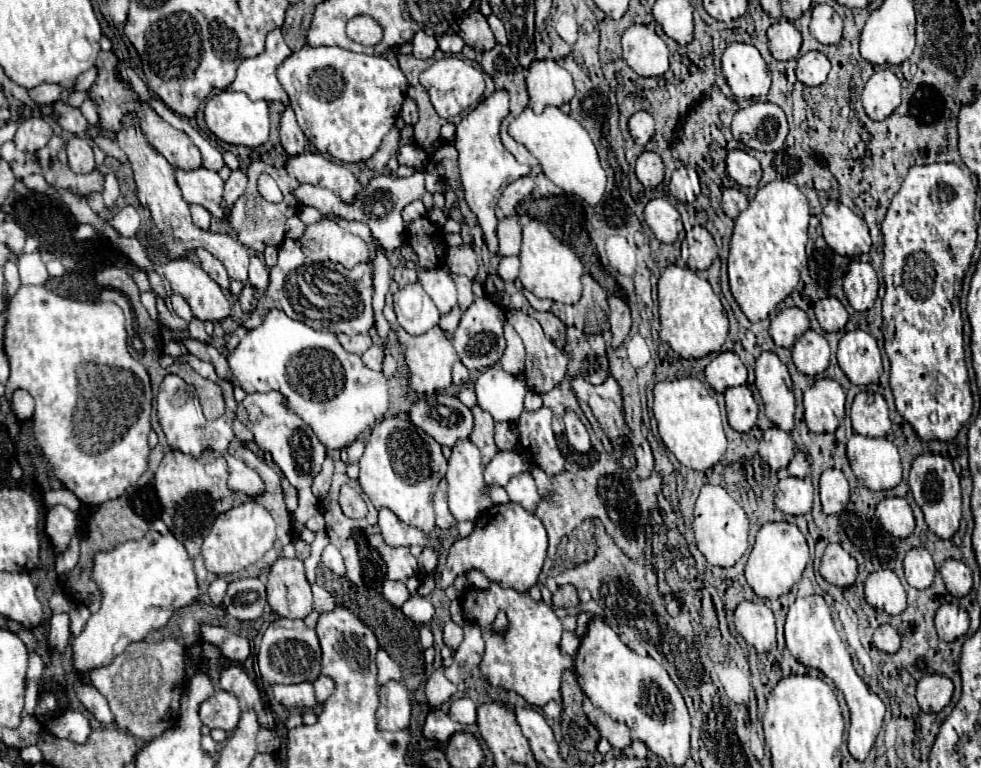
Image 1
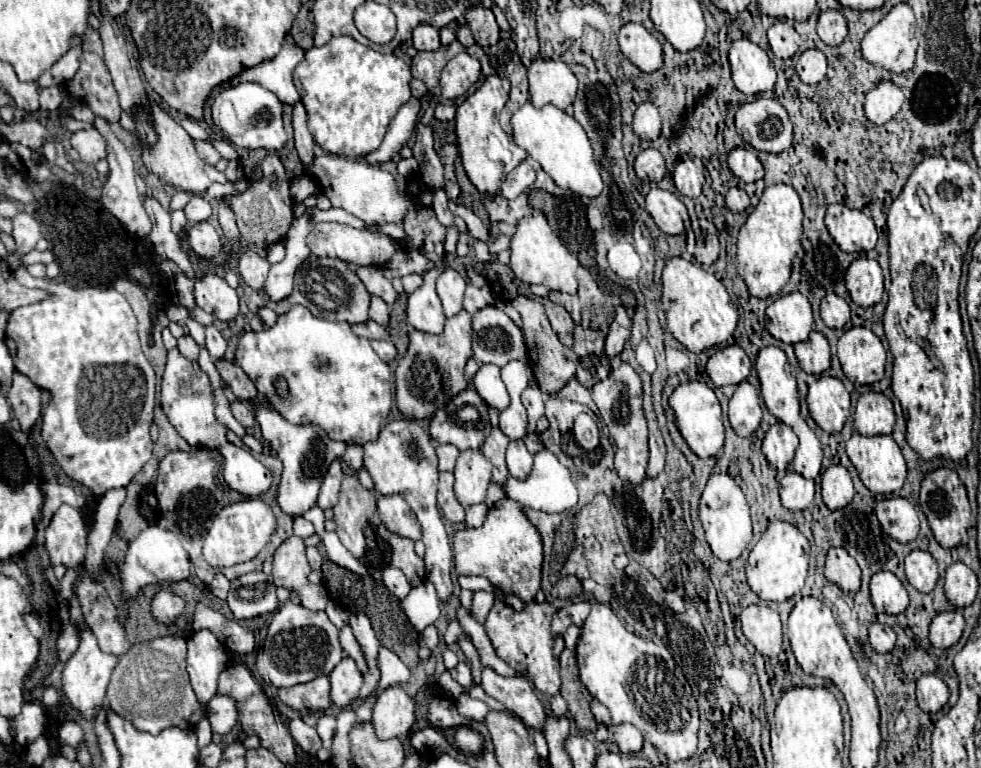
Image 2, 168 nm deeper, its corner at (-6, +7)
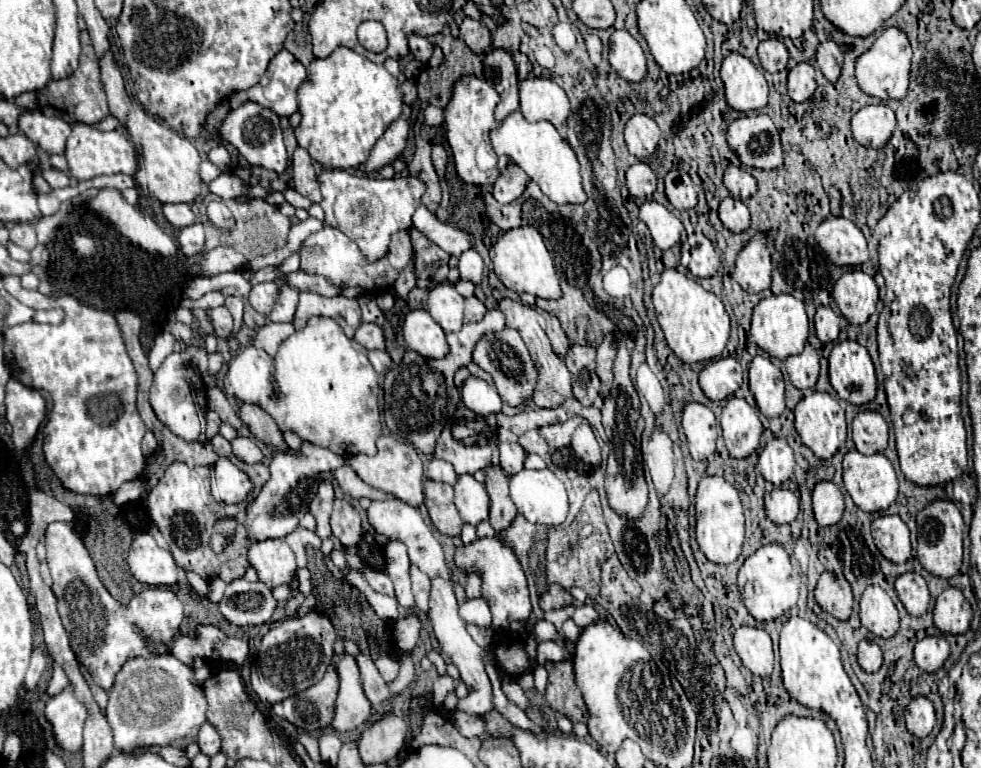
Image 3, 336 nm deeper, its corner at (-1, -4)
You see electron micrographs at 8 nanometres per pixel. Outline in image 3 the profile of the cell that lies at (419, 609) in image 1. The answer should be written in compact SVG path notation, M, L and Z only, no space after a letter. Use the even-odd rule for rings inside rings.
M406 615L402 619L396 621L394 625L394 639L396 639L396 645L402 649L402 651L412 651L414 645L418 643L420 639L420 629L422 629L422 621L418 615Z

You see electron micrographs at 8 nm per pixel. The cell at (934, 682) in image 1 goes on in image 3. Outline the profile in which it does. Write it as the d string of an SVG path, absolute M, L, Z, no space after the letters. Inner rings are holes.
M914 697L908 707L906 707L906 727L912 735L918 739L926 737L932 727L936 725L936 715L934 715L934 705L928 697Z

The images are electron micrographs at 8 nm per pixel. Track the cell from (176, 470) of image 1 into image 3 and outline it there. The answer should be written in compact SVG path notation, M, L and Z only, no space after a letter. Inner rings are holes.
M215 435L210 442L217 450L219 457L227 457L234 465L250 477L254 477L254 489L246 501L236 505L226 505L214 501L211 495L210 479L212 474L211 467L188 467L186 463L172 463L164 477L158 481L158 485L150 491L150 495L146 497L146 507L150 513L150 519L156 523L156 527L170 537L170 551L176 559L176 563L186 569L186 571L194 571L200 577L204 577L206 581L214 579L214 577L222 577L222 579L236 579L236 577L244 577L246 569L250 569L250 561L248 561L248 549L256 542L248 537L245 527L246 507L251 503L262 489L262 485L270 479L270 469L264 463L248 465L241 462L234 456L232 447L222 435ZM218 517L232 517L238 523L236 535L232 539L232 543L228 543L228 547L224 549L220 555L212 553L208 547L208 539L210 539L210 531L212 525Z

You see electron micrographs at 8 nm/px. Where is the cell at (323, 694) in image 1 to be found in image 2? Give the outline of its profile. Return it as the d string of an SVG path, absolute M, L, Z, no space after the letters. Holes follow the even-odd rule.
M345 656L329 674L331 680L331 700L339 708L347 708L359 700L361 690L361 672L353 658Z

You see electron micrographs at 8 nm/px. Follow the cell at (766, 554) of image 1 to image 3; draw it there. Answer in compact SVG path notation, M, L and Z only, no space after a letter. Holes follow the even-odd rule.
M770 543L762 545L754 555L750 555L738 571L738 589L742 601L750 615L756 621L772 621L784 615L788 609L796 607L798 589L800 589L800 573L794 573L790 563L790 555L786 553L784 545Z

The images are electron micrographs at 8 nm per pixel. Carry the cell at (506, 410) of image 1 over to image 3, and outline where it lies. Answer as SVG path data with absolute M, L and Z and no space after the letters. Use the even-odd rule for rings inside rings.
M470 377L462 385L462 401L468 409L472 409L476 415L496 415L502 411L502 397L498 395L496 387L488 385L482 379Z

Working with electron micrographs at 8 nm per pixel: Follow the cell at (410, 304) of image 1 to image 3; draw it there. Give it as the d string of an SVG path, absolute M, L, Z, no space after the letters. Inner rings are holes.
M412 309L402 325L404 341L422 357L440 359L448 353L448 343L442 327L432 319L426 309Z

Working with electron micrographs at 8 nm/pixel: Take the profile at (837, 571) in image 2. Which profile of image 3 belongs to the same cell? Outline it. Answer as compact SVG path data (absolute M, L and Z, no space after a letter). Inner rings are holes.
M824 571L816 585L816 601L818 605L834 615L836 619L848 619L852 613L852 587L846 579L834 575L832 571Z

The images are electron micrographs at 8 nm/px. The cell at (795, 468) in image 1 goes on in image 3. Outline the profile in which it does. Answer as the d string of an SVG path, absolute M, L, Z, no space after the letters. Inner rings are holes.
M764 355L754 357L750 363L750 393L754 395L760 413L768 419L780 417L786 409L782 373Z

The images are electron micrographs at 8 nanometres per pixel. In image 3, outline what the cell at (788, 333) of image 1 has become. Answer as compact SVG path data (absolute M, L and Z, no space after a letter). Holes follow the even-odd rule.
M772 295L768 299L762 299L754 307L750 335L752 335L752 341L772 357L778 357L784 361L790 355L798 355L804 349L808 339L808 317L802 301L794 299L792 295Z

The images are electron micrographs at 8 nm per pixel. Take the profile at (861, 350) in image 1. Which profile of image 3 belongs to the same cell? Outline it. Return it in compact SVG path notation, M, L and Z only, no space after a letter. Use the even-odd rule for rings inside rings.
M856 341L836 343L828 357L830 383L840 399L864 405L876 395L876 371L866 347Z

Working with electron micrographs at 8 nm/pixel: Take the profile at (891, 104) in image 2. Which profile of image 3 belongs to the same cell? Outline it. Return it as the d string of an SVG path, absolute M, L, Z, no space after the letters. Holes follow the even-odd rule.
M866 105L852 117L852 135L860 145L882 147L896 129L894 111L884 105Z

